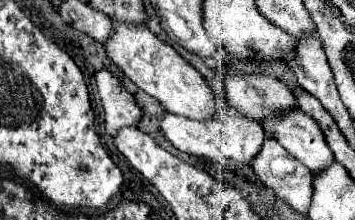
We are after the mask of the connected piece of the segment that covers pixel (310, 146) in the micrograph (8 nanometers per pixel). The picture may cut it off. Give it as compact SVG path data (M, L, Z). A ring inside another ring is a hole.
M294 107L294 111L270 115L270 119L262 121L262 127L268 137L276 139L290 155L304 163L312 173L322 171L334 159L318 123L302 109Z

